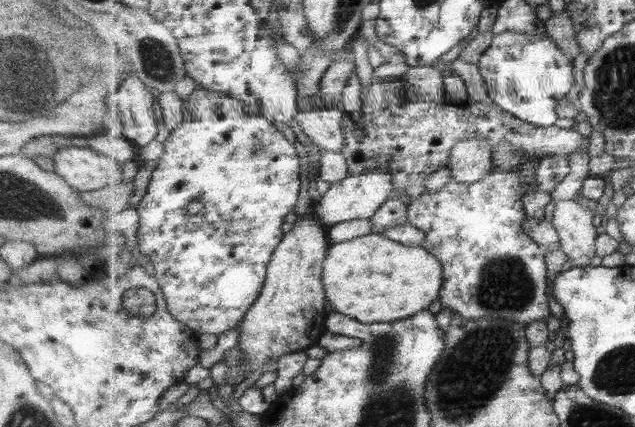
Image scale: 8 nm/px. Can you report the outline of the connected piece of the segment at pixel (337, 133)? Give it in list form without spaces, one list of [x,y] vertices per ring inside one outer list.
[[[300,99],[299,114],[295,116],[304,134],[315,141],[320,148],[341,153],[346,144],[346,131],[343,131],[345,111],[321,108],[309,110],[309,104]]]

